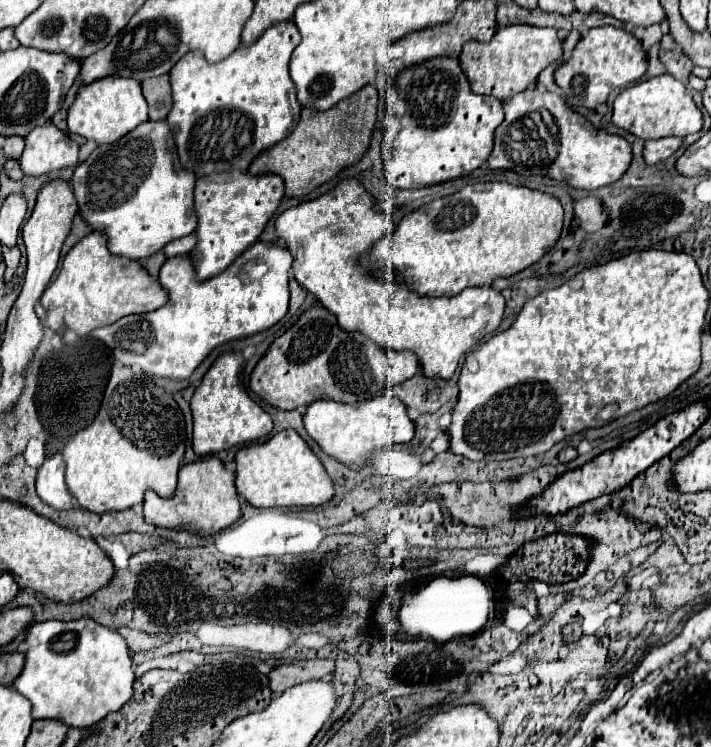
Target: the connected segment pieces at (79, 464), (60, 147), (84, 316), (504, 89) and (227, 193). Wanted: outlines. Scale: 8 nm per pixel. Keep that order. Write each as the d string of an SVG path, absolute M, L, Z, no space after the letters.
M113 365L95 419L91 421L91 425L71 435L63 447L63 461L67 465L65 481L71 495L83 509L89 509L93 513L123 511L137 503L143 503L145 489L155 489L161 497L171 497L177 487L177 471L181 467L183 453L185 419L171 393L155 385L155 379L149 375L137 375L131 367Z
M53 123L33 129L25 137L25 149L19 159L25 175L43 175L77 163L79 145Z
M105 233L85 235L63 259L63 267L57 279L41 295L41 305L45 311L63 309L67 329L77 335L87 335L89 331L111 325L125 315L155 311L167 303L167 291L155 281L139 261L129 261L127 257L113 257L107 251Z
M507 25L505 29L497 29L489 43L467 41L459 55L471 89L481 95L493 95L501 101L525 91L531 83L535 83L537 75L557 59L561 59L559 31L531 25Z
M231 169L229 173L211 173L209 177L199 177L195 187L195 207L197 207L197 245L189 253L199 279L209 279L225 271L249 245L253 245L259 235L263 233L267 221L275 213L283 199L283 179L275 173L263 173L263 175L251 175L251 173L239 173L237 169Z

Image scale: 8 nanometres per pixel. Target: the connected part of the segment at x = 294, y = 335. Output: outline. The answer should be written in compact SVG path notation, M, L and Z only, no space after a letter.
M321 303L307 309L297 323L277 337L251 373L251 389L269 405L279 409L307 407L317 397L357 403L381 395L411 379L419 369L415 353L381 349L363 333L349 333L337 325L333 313Z

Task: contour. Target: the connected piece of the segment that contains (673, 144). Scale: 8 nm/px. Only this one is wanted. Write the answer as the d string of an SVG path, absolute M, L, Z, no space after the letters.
M663 137L657 141L647 141L643 147L643 161L647 165L655 165L667 157L671 157L679 147L683 139L681 137Z

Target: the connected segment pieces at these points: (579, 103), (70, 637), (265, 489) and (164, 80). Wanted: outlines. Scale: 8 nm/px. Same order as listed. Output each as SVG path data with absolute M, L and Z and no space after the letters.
M597 27L589 29L575 45L571 57L561 63L555 71L555 83L563 89L567 101L575 107L595 109L605 103L613 89L595 89L595 85L631 85L647 71L647 53L641 41L617 27Z
M77 619L77 621L43 621L33 623L25 635L27 653L25 667L21 675L13 681L13 689L17 689L23 697L27 697L33 705L31 715L35 719L57 719L67 727L91 727L101 721L107 713L117 711L125 705L125 701L133 695L133 663L129 655L129 647L125 639L93 619Z
M285 429L271 439L247 445L235 455L235 485L253 507L267 505L323 505L333 497L333 481L317 455L295 429Z
M169 75L161 77L149 77L143 81L143 95L149 103L149 119L159 121L165 119L171 111L171 87L169 87Z

